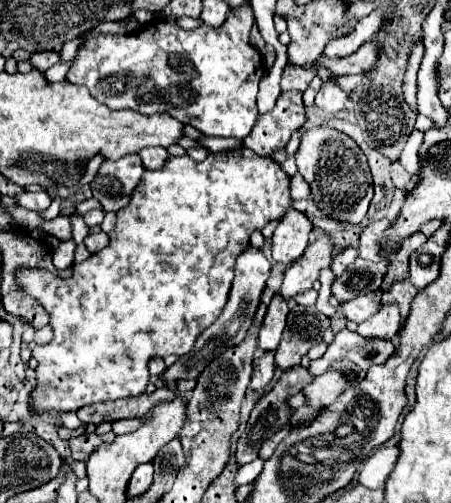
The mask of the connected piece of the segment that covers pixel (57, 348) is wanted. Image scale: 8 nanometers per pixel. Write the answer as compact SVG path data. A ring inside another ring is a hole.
M239 146L235 150L227 150L227 152L219 152L219 154L209 154L203 162L195 162L189 156L181 156L181 158L169 158L165 162L165 166L161 170L145 170L143 178L139 182L139 186L133 192L133 198L129 202L129 206L125 206L123 210L117 212L117 226L115 230L109 234L111 244L99 252L95 252L93 256L89 256L85 262L75 264L73 266L73 276L63 280L59 276L53 276L45 270L19 270L17 278L19 284L25 288L27 294L37 294L37 300L47 308L49 312L49 324L55 332L53 340L47 346L37 346L33 348L33 356L39 362L37 366L37 390L31 396L31 404L39 410L79 410L79 406L87 406L93 402L107 402L107 400L117 400L117 398L129 398L129 396L139 396L147 390L149 384L149 368L147 362L151 356L159 356L165 358L169 354L187 354L195 340L197 334L201 334L207 326L211 326L215 322L215 318L219 318L219 314L223 312L223 306L227 302L227 294L231 290L231 282L233 282L233 266L235 266L235 258L247 250L249 246L249 238L255 230L263 230L269 222L273 220L281 220L287 210L293 206L291 196L289 196L289 182L291 178L281 170L281 166L267 156L259 156L253 150L247 150L245 146Z

